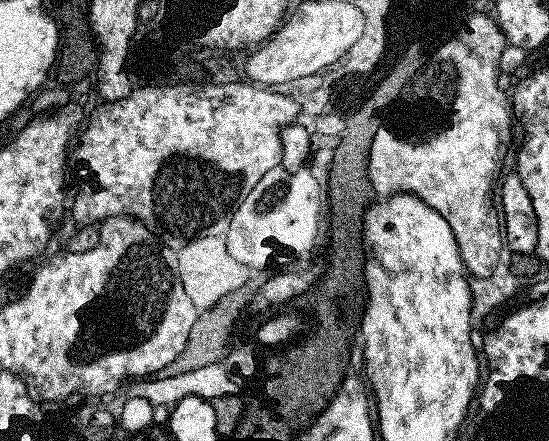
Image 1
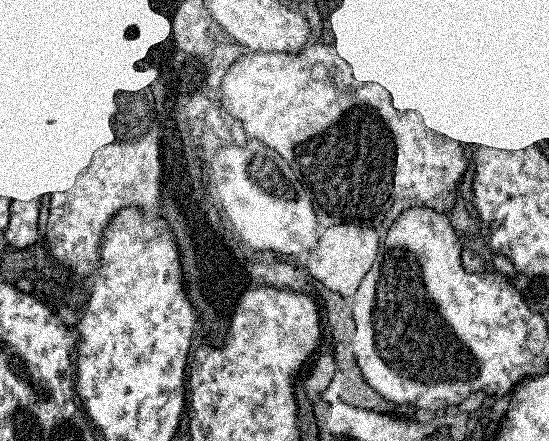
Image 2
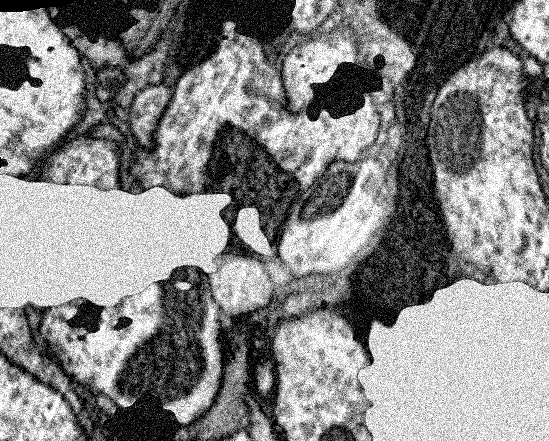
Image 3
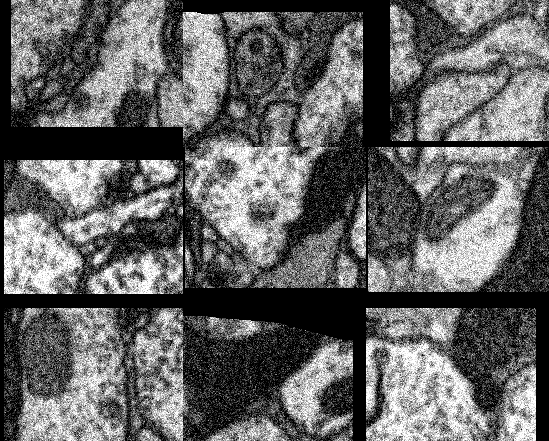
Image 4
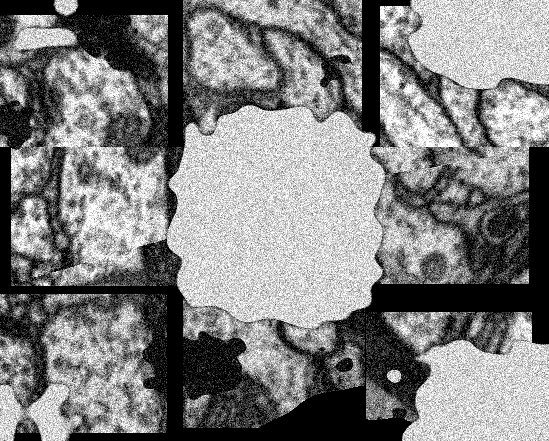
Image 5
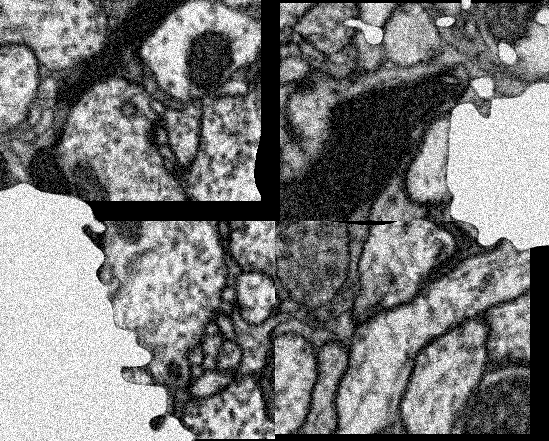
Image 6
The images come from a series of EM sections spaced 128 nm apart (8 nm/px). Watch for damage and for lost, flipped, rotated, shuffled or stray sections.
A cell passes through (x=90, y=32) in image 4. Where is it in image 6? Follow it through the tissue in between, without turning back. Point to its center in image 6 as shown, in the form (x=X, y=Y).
(x=330, y=25)

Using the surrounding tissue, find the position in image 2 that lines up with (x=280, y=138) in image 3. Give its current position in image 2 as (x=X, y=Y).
(x=316, y=102)

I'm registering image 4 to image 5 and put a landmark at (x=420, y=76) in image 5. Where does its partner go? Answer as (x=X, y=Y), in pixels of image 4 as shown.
(x=319, y=131)

